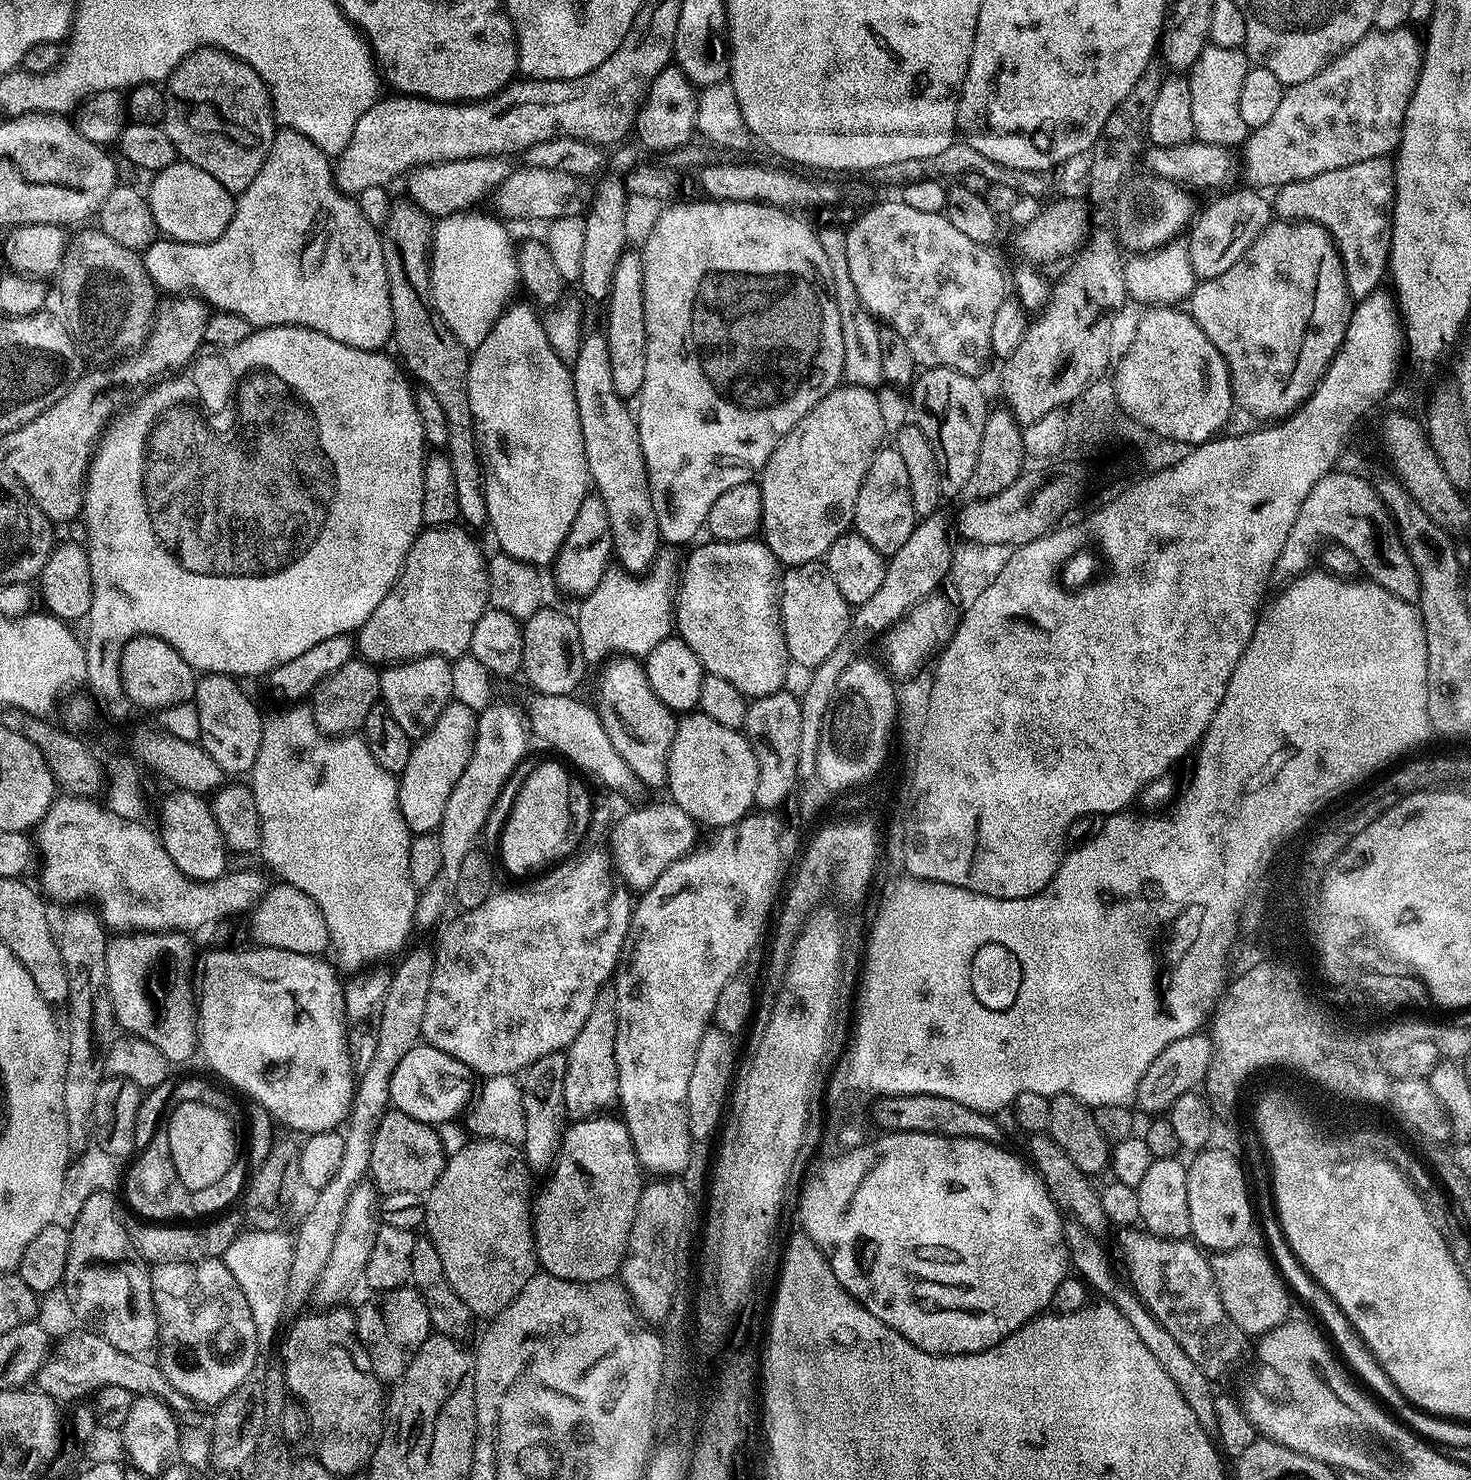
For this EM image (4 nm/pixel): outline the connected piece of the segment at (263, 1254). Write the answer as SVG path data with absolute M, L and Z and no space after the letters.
M245 1229L236 1236L222 1257L224 1265L246 1295L258 1343L262 1346L273 1340L280 1320L283 1321L284 1318L284 1292L291 1266L292 1250L293 1241L289 1235L280 1234L274 1230Z

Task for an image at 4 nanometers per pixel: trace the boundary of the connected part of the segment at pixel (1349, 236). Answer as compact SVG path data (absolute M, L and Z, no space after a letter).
M1375 156L1366 162L1354 162L1354 166L1342 166L1342 170L1326 170L1326 174L1314 174L1314 178L1302 178L1298 182L1284 184L1274 192L1274 212L1281 220L1308 220L1322 226L1331 234L1340 251L1344 277L1349 297L1361 300L1377 291L1389 275L1388 254L1392 250L1392 211L1396 197L1396 165L1388 156Z

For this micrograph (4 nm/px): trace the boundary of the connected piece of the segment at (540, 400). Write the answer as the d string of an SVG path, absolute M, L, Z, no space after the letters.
M518 304L500 316L488 337L471 353L468 393L476 438L480 443L478 452L490 477L490 482L483 487L488 524L500 543L499 551L524 563L543 566L555 561L566 534L570 534L578 506L582 506L590 494L590 477L572 369L567 363L564 365L535 314L526 305Z

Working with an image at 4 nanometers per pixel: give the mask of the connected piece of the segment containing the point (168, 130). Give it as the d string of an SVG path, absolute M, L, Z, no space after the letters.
M205 46L183 56L166 81L168 108L164 111L164 133L174 142L181 161L198 166L210 174L227 192L239 194L254 182L262 162L266 162L274 142L278 125L272 110L272 97L262 78L244 60L223 52L220 48Z

